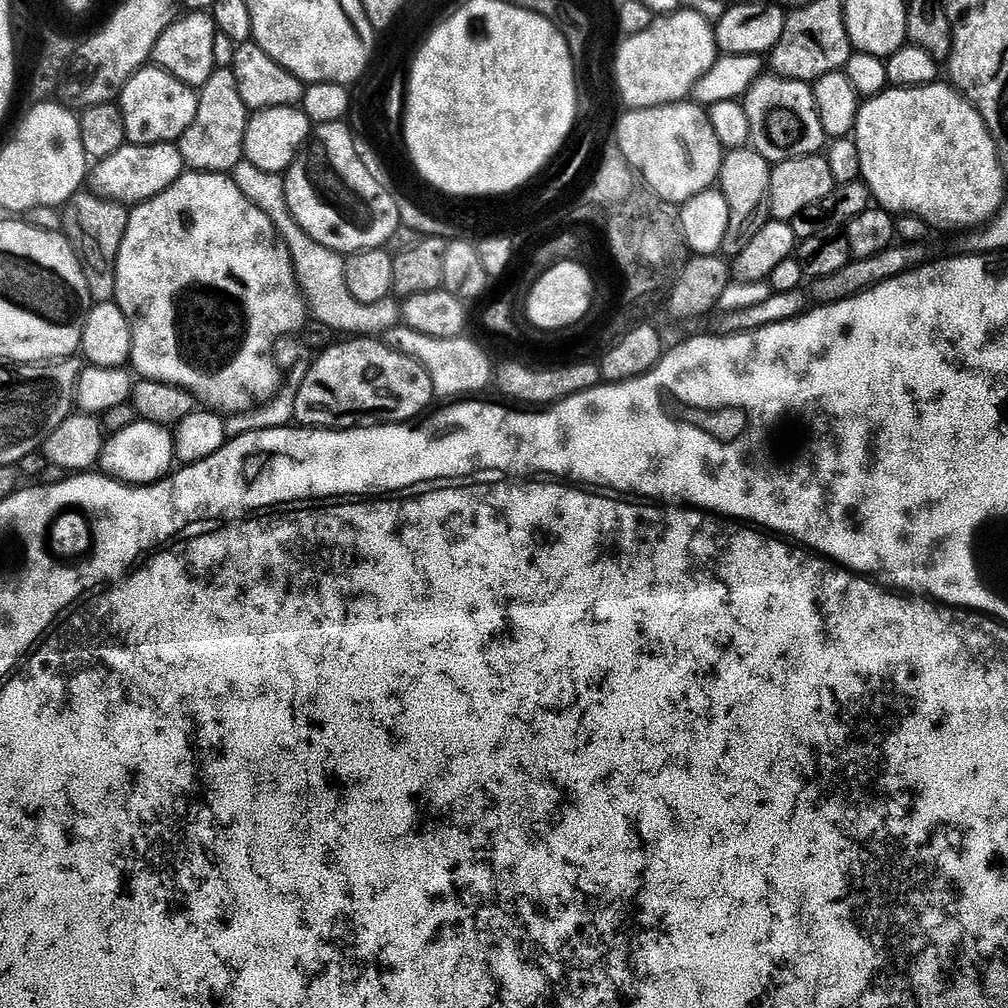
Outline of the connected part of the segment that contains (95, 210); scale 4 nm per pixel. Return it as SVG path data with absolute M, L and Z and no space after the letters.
M81 190L63 205L63 235L68 237L86 274L86 286L97 304L110 304L116 298L116 263L122 238L126 238L129 209L119 200L105 198L95 191Z

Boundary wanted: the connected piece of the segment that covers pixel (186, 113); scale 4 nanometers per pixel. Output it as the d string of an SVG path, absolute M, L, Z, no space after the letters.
M144 66L133 73L120 89L118 103L126 122L126 138L129 144L170 144L194 122L194 114L200 101L197 89L174 78L166 70Z

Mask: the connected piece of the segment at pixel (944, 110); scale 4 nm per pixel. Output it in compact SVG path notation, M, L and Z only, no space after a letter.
M942 83L920 87L889 86L861 103L854 133L860 180L867 184L871 199L879 207L893 214L917 216L933 229L966 230L971 226L984 226L1006 202L1006 170L1000 164L996 143L980 112L951 83Z

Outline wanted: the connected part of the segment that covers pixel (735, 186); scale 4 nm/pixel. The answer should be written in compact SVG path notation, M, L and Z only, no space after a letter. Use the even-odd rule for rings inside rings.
M751 146L725 151L720 167L718 187L730 206L730 226L726 226L726 238L722 238L722 252L725 257L738 258L746 250L772 215L770 210L770 178L773 165L766 157L758 154Z

